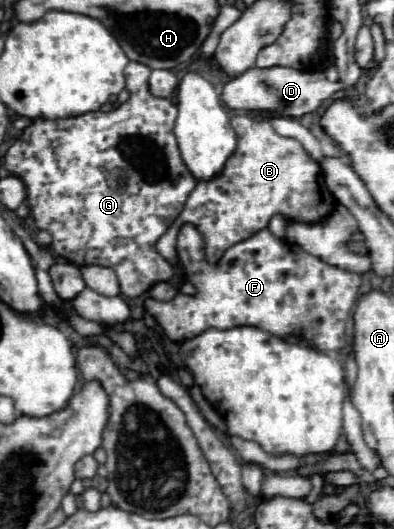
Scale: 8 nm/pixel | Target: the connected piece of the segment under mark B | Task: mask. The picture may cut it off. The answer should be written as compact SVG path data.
M248 114L232 116L230 124L238 136L238 148L226 162L222 176L196 184L182 214L156 244L158 252L174 266L180 266L176 236L184 224L194 224L198 228L206 242L208 260L218 262L230 246L264 230L274 214L282 214L288 222L318 224L336 208L336 202L322 194L320 164L298 140L280 136L268 120L254 120Z

